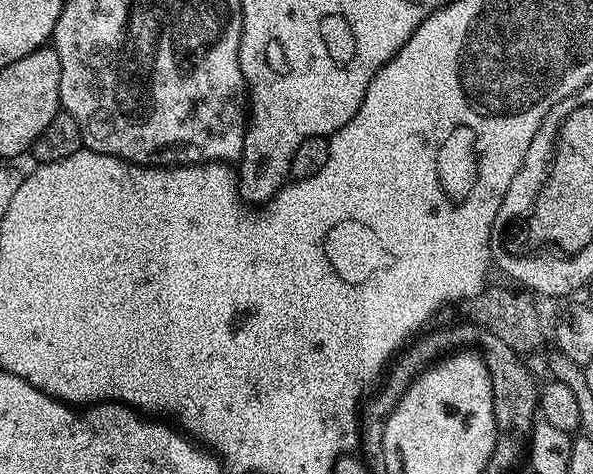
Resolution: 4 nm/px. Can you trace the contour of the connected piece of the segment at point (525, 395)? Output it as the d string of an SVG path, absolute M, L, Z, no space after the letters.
M460 321L460 324L450 328L436 327L427 330L430 337L430 349L442 355L459 347L470 347L472 343L480 342L480 351L486 361L486 369L492 379L494 422L498 425L499 432L510 435L526 435L533 429L537 416L539 382L536 383L531 371L525 364L526 361L520 354L514 352L496 335L491 335L474 323Z

